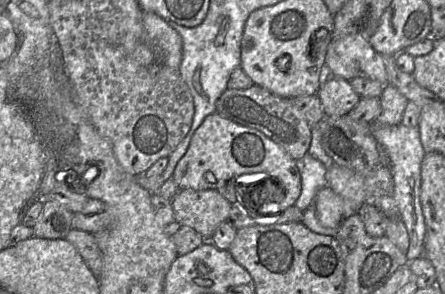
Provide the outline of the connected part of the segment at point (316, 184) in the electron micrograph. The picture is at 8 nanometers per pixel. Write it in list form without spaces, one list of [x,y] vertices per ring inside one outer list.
[[[306,153],[296,160],[301,177],[301,193],[295,202],[295,206],[301,211],[313,206],[317,192],[327,186],[325,165]]]

